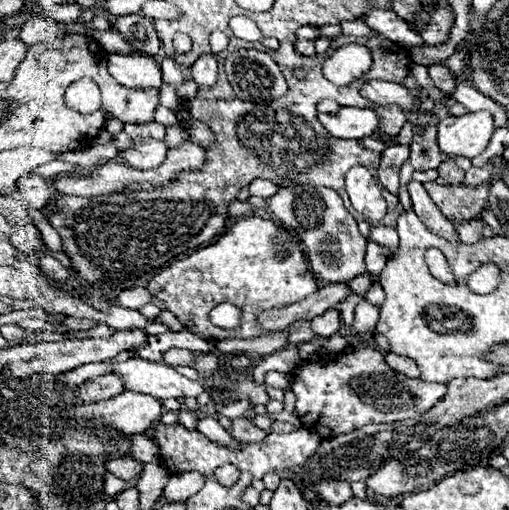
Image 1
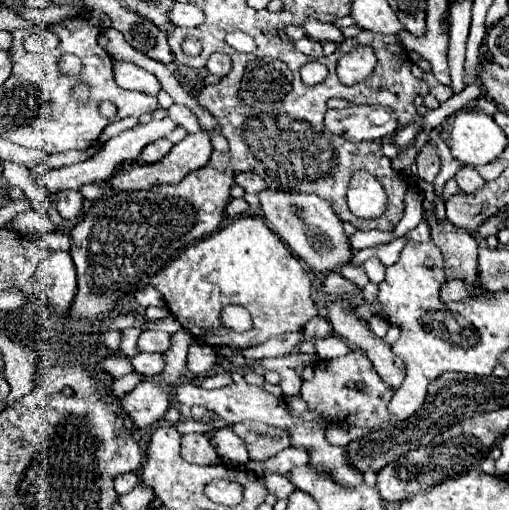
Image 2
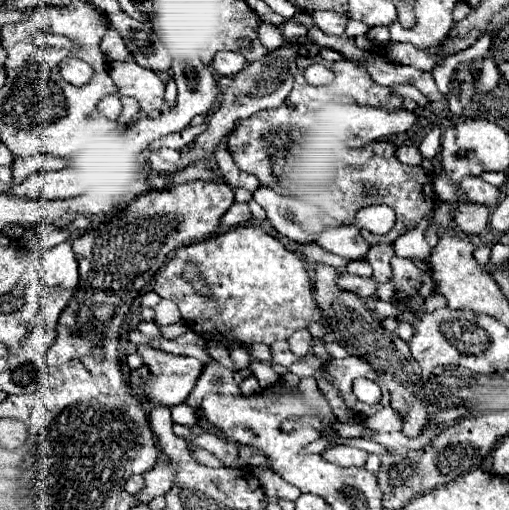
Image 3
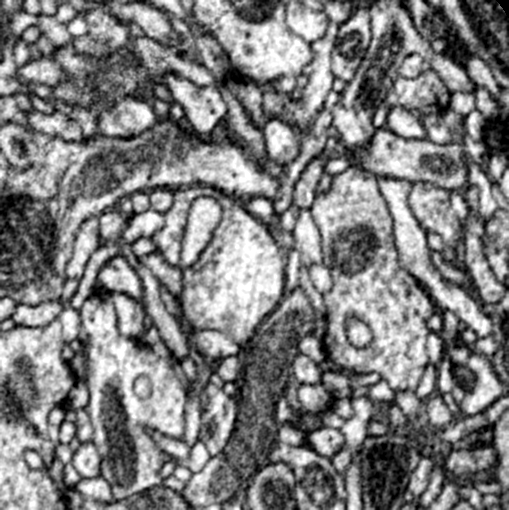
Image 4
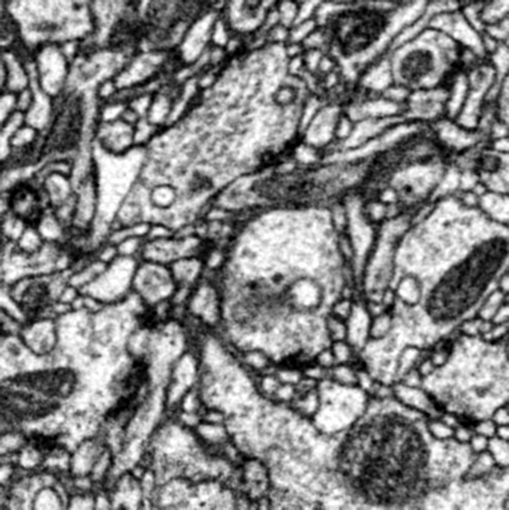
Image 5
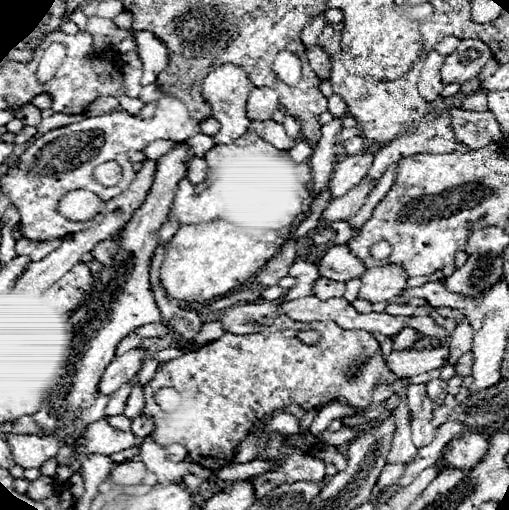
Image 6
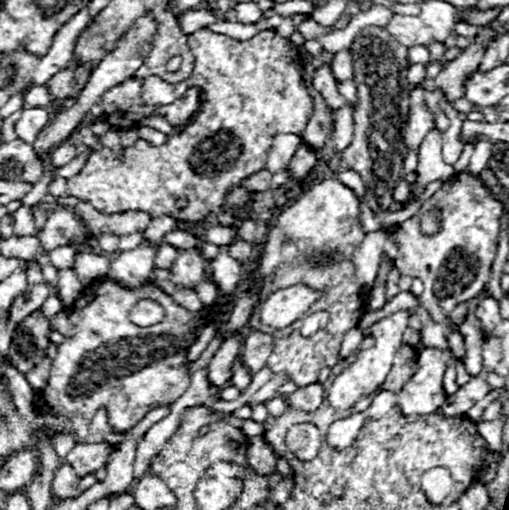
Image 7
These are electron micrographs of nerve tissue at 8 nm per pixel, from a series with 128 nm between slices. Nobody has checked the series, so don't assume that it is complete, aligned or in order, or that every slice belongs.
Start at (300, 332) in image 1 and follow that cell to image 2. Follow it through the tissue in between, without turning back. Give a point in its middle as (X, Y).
(283, 346)

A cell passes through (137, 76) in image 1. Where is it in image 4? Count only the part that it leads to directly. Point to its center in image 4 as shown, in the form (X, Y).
(300, 115)

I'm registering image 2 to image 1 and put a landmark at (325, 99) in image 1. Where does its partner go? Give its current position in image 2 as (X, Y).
(328, 97)

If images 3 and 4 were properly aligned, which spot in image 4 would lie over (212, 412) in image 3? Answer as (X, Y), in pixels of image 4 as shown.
(103, 315)

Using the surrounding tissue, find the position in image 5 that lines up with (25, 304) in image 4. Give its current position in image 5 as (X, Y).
(425, 420)

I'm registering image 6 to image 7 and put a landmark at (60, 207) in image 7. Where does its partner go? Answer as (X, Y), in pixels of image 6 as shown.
(409, 364)

